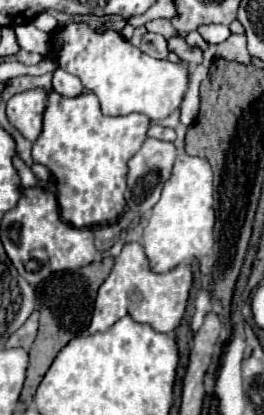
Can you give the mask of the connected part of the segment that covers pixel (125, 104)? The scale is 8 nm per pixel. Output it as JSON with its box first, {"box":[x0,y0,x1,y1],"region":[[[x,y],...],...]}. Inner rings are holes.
{"box":[55,23,189,121],"region":[[[71,23],[59,31],[55,51],[59,67],[71,75],[77,75],[83,87],[99,97],[101,111],[105,115],[143,113],[153,121],[165,119],[179,109],[189,87],[189,65],[185,61],[171,63],[167,59],[149,57],[117,31],[95,33],[85,23]]]}

